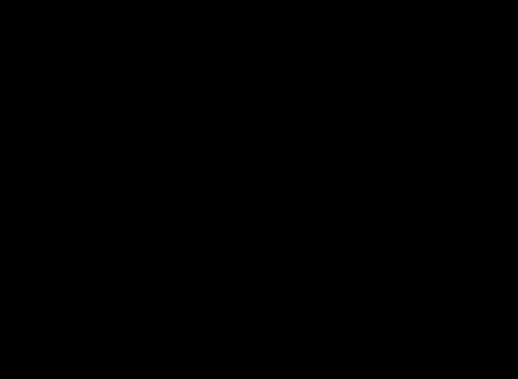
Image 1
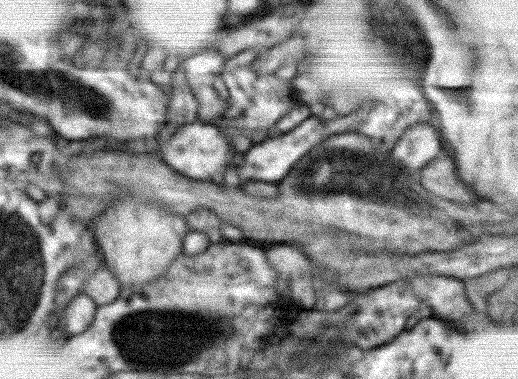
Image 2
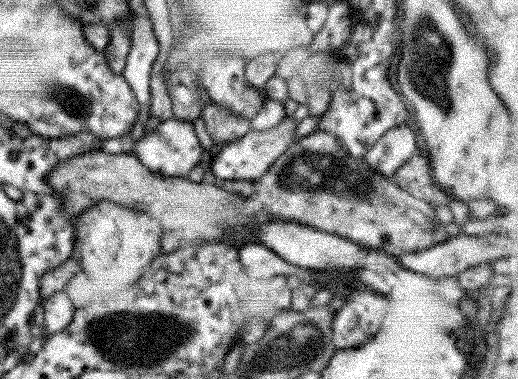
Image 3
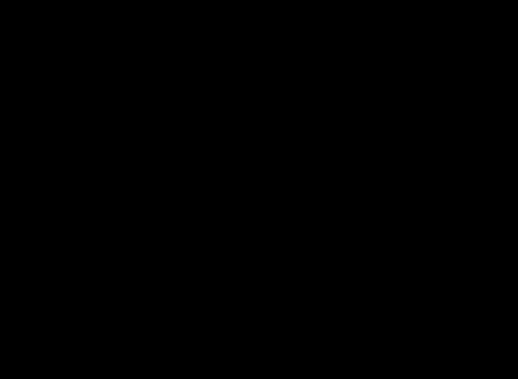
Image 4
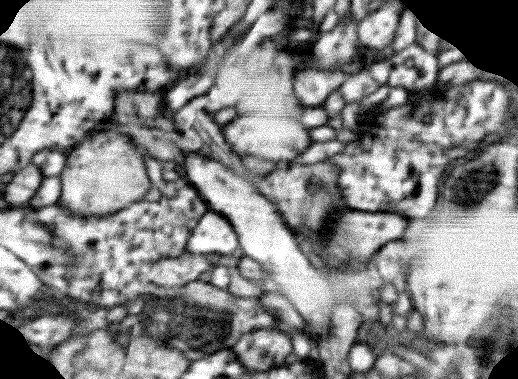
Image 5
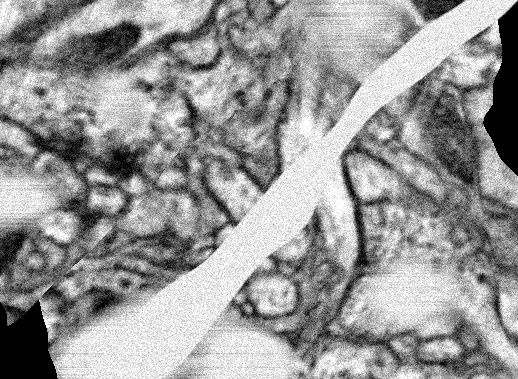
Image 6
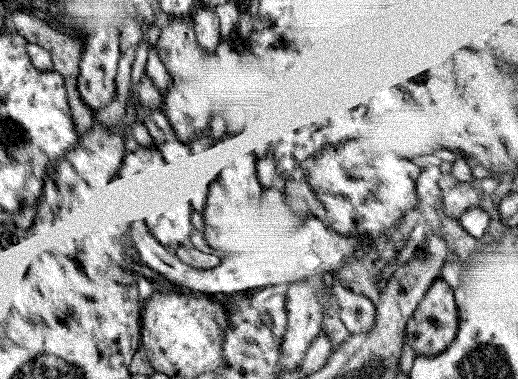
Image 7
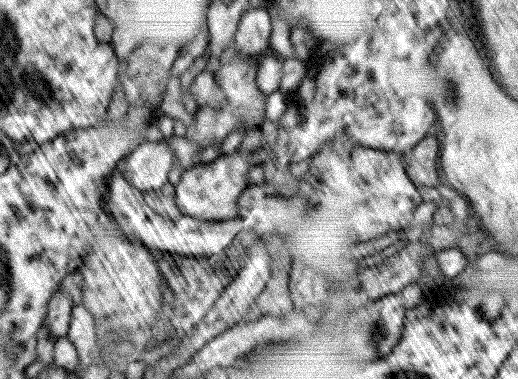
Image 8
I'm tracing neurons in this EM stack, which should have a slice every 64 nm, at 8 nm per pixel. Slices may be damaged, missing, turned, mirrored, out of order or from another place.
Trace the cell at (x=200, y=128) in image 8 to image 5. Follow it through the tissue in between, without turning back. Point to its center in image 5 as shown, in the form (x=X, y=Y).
(x=311, y=88)

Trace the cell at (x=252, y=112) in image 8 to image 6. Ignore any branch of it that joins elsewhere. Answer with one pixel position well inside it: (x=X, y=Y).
(x=144, y=217)

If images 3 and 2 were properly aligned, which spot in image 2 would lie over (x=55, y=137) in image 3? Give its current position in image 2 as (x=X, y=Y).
(x=79, y=137)

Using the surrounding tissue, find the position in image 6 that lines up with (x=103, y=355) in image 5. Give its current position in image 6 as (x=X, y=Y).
(x=493, y=171)

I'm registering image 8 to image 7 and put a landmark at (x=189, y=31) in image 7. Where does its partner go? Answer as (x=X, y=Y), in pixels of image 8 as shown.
(x=251, y=68)

